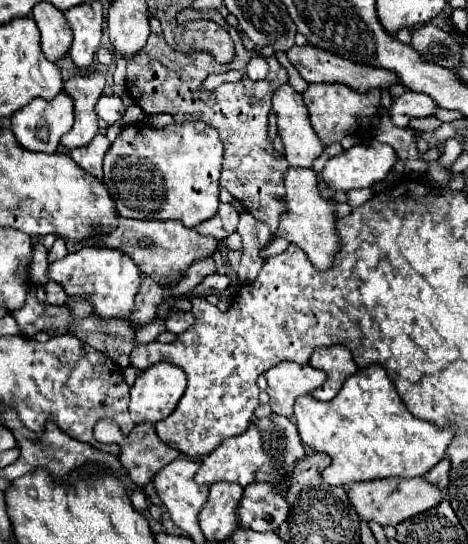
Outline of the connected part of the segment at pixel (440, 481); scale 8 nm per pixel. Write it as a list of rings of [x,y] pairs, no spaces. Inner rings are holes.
[[[442,459],[434,469],[430,469],[424,477],[434,483],[438,489],[446,489],[448,487],[448,475],[450,475],[450,461]]]

